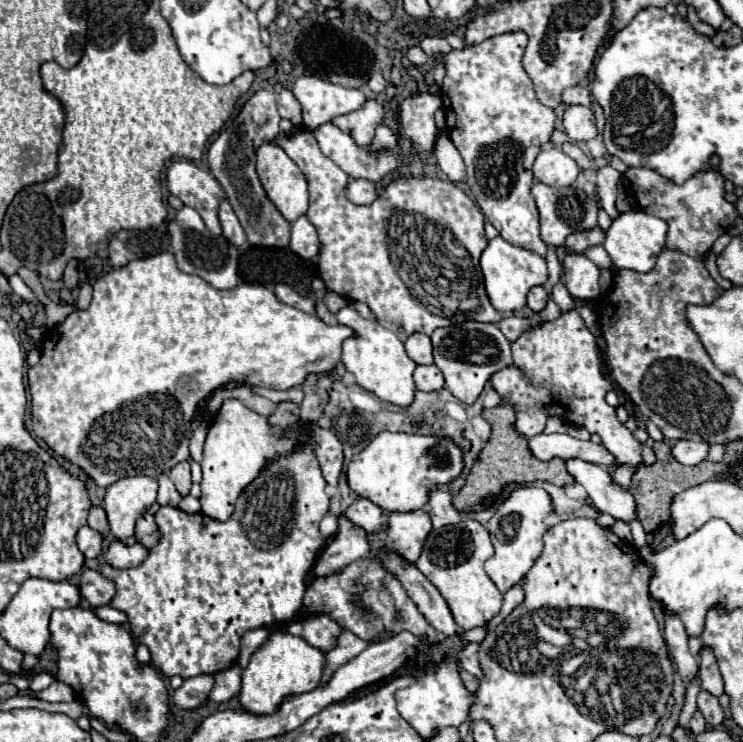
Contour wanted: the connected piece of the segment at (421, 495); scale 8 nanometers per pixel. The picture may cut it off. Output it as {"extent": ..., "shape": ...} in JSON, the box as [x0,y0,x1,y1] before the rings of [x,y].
{"extent":[347,432,463,512],"shape":[[[381,432],[365,450],[351,458],[347,482],[353,492],[375,502],[387,512],[413,512],[427,504],[431,488],[459,478],[463,466],[463,448],[451,438]]]}

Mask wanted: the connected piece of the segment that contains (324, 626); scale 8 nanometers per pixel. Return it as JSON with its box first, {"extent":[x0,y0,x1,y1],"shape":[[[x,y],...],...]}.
{"extent":[287,616,341,652],"shape":[[[311,616],[305,622],[291,622],[287,630],[295,636],[303,636],[311,646],[327,652],[335,646],[335,636],[341,632],[341,628],[327,616]]]}

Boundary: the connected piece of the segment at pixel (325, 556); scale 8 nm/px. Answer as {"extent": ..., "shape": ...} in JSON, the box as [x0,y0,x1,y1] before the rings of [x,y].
{"extent":[313,516,369,576],"shape":[[[339,516],[339,532],[321,552],[313,568],[313,576],[327,576],[357,558],[369,556],[369,544],[365,536],[367,532],[363,528],[357,528],[345,516]]]}

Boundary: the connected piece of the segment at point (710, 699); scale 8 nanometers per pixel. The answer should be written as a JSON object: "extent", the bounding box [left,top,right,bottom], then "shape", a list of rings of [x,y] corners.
{"extent":[697,692,723,726],"shape":[[[699,692],[699,698],[697,698],[697,706],[699,706],[699,712],[705,716],[707,724],[709,726],[721,726],[723,722],[723,710],[719,706],[719,700],[715,696],[711,696],[709,692]]]}

